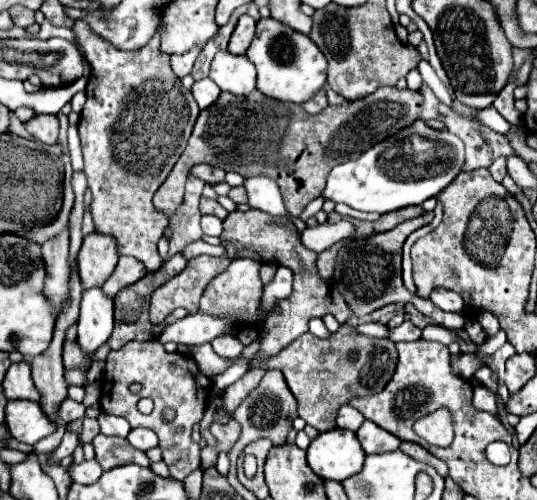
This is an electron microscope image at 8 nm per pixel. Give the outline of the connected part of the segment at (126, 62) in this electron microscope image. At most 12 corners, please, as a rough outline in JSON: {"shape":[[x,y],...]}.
{"shape":[[74,21],[96,231],[148,271],[200,109],[158,51]]}

